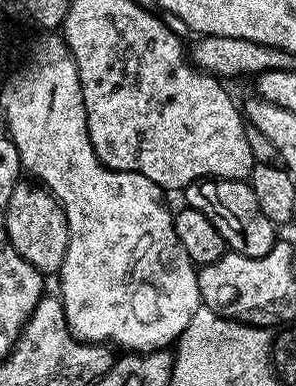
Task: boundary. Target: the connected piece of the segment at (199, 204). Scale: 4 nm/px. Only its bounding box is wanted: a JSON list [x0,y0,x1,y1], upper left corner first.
[183,178,279,258]

